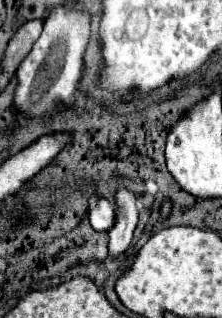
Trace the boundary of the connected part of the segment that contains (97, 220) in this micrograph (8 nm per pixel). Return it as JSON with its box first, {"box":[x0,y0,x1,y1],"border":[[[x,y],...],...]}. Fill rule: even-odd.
{"box":[88,199,116,233],"border":[[[98,199],[96,207],[90,209],[88,213],[90,217],[90,225],[100,231],[100,233],[106,233],[108,229],[114,227],[114,221],[116,221],[116,211],[114,211],[114,205],[106,199]]]}

